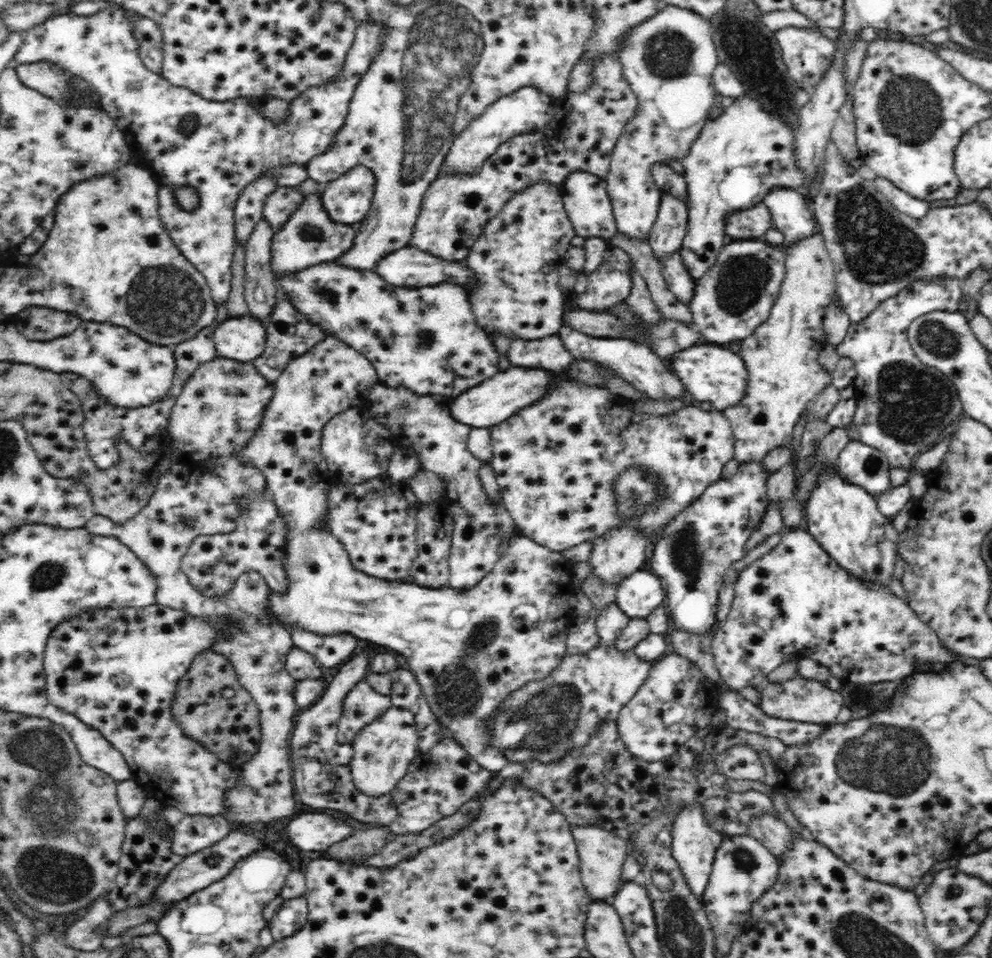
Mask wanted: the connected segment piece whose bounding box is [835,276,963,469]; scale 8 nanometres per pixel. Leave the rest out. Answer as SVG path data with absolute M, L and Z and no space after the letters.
M942 276L940 280L914 280L910 287L901 290L895 297L883 300L878 308L860 324L851 324L846 338L835 346L837 354L853 362L857 376L853 386L857 409L851 423L846 426L848 442L862 441L871 448L880 450L891 466L911 469L915 458L930 450L942 436L942 432L962 416L962 401L950 378L934 367L928 367L912 351L907 340L907 330L912 321L930 312L957 312L961 300L961 284L958 279Z

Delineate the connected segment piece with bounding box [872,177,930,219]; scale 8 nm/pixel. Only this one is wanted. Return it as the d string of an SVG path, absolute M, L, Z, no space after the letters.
M876 177L872 184L875 185L876 190L882 193L900 213L907 214L916 219L922 218L930 209L928 207L928 201L910 196L907 192L894 186L894 183L887 178Z

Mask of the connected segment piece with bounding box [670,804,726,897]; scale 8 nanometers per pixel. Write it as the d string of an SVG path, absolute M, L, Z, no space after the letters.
M689 805L682 808L674 822L674 826L670 829L673 837L671 840L672 857L678 861L683 878L687 880L691 891L699 897L702 896L702 892L704 892L704 888L708 884L716 851L726 837L724 833L714 831L709 822L706 820L706 811L704 811L702 805Z

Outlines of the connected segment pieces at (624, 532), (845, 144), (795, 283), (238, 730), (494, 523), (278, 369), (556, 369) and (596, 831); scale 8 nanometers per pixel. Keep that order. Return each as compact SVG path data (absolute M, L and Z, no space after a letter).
M627 526L612 528L593 540L591 568L601 581L618 584L626 576L642 569L649 555L648 535L639 528Z
M852 95L847 96L847 101L840 109L840 116L834 123L831 132L831 142L838 147L840 153L846 162L850 160L856 160L860 157L858 147L856 146L855 135L855 117L852 110Z
M814 232L812 236L806 236L800 239L790 246L786 246L786 274L782 281L782 286L780 287L780 292L778 298L775 300L774 306L771 308L772 312L768 320L756 328L755 334L747 336L746 340L742 340L740 343L740 356L743 358L743 362L746 366L747 373L747 392L746 396L742 397L742 400L736 404L736 406L730 408L724 408L722 414L728 419L728 422L733 428L733 435L735 438L734 443L734 459L740 464L742 463L758 463L762 461L766 456L774 450L774 448L790 448L790 442L792 442L792 432L800 414L806 410L806 408L812 403L813 398L818 395L824 388L831 385L831 376L828 371L816 366L818 358L820 357L820 350L827 344L826 335L823 332L824 316L826 316L827 308L832 303L835 302L835 288L836 288L836 268L834 268L834 261L830 258L829 252L826 250L826 245L824 244L823 236L820 232Z
M202 650L192 658L186 675L176 684L170 713L184 737L200 743L233 767L248 762L258 750L261 736L258 705L250 692L238 683L230 660L220 653Z
M379 382L364 399L369 416L389 428L395 441L412 446L419 454L421 468L436 474L446 484L446 496L452 502L453 532L449 554L450 589L468 591L476 586L500 560L501 552L519 533L517 525L502 500L490 503L482 484L480 461L467 449L471 427L455 422L451 416L452 398L419 395L408 388L390 388Z
M283 291L280 292L280 298L278 298L278 302L274 304L272 310L271 316L263 321L267 333L264 353L258 359L250 361L250 363L254 365L254 368L256 368L266 380L274 384L282 375L282 371L290 364L291 360L310 353L311 349L316 348L322 340L326 340L327 336L326 333L322 331L322 328L310 323L306 317L300 315L298 311L295 310L293 304L290 303L289 296Z
M558 334L544 340L507 340L498 336L491 336L490 340L499 354L508 355L514 367L543 368L552 376L570 372L570 364L575 360Z
M594 825L571 828L571 833L577 846L581 879L591 901L610 900L618 892L618 885L624 882L621 877L622 866L630 854L626 848L626 841Z

